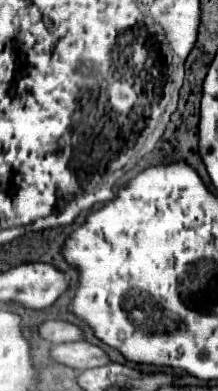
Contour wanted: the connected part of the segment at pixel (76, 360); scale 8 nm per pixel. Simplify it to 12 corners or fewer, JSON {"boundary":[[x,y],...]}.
{"boundary":[[86,340],[58,344],[54,360],[76,370],[106,366],[110,356]]}

